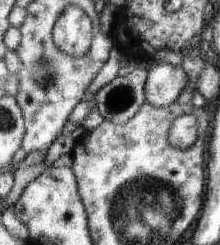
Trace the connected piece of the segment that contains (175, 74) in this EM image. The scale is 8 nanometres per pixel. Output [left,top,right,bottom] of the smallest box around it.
[146,63,192,108]

